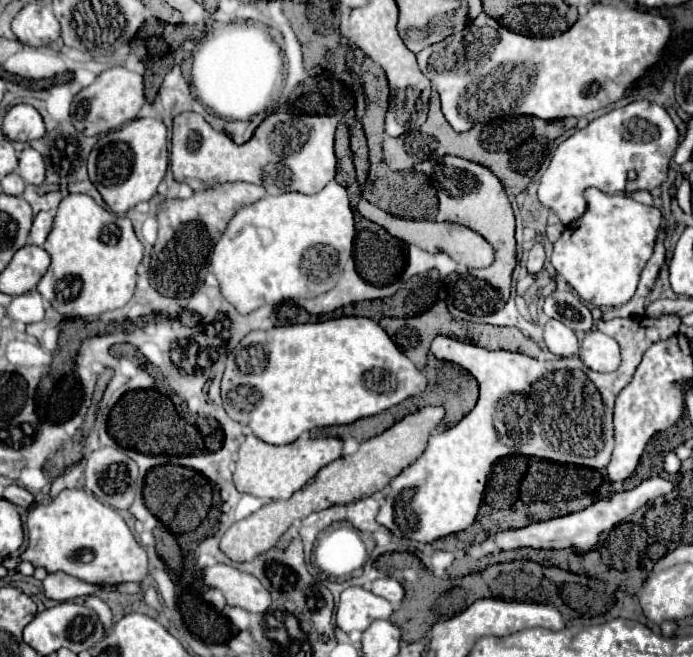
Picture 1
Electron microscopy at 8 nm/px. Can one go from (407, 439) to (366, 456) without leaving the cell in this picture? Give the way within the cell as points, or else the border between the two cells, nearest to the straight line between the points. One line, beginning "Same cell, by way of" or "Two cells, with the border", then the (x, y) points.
Same cell, by way of (387, 454)

